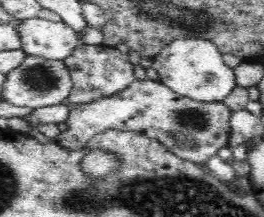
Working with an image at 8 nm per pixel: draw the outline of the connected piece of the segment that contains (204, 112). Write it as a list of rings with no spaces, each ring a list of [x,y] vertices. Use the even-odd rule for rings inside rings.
[[[135,80],[123,91],[112,96],[103,96],[91,103],[68,103],[67,129],[54,139],[65,149],[84,148],[87,142],[102,131],[125,130],[146,135],[162,143],[177,157],[196,164],[204,164],[219,149],[227,147],[230,138],[230,117],[232,112],[223,101],[199,103],[194,99],[177,95],[160,81]],[[179,138],[193,138],[196,147],[184,147]]]

